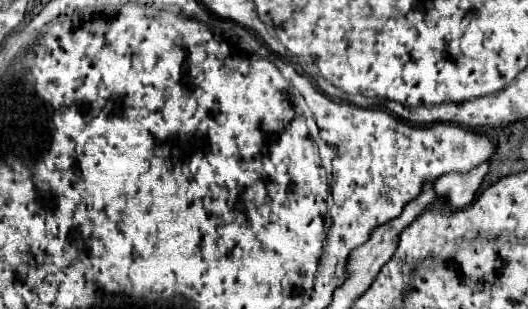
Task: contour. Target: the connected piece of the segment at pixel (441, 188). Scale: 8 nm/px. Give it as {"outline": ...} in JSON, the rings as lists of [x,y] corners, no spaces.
{"outline":[[[488,162],[476,166],[468,174],[444,174],[440,180],[434,182],[434,192],[438,198],[442,198],[450,208],[460,210],[472,204],[476,198],[476,192],[484,180],[484,174],[488,172]]]}

